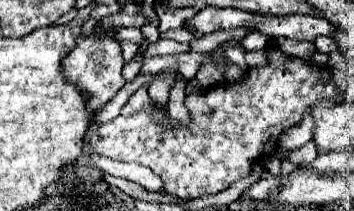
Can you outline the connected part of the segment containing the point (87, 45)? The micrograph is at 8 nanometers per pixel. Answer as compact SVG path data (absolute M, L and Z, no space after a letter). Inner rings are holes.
M80 36L71 54L63 59L63 74L71 84L77 84L87 94L89 108L95 112L101 110L125 86L125 78L121 74L123 64L121 46L115 38L101 36L98 40L97 36Z

